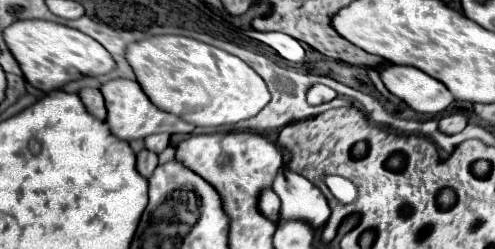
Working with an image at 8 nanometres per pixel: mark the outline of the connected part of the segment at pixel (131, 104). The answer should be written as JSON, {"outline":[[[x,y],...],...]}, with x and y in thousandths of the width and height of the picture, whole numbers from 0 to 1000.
{"outline":[[[222,321],[222,329],[206,337],[202,369],[206,369],[210,410],[214,410],[214,442],[218,442],[214,490],[222,506],[222,530],[242,562],[263,570],[263,562],[275,562],[275,554],[295,554],[303,538],[319,538],[319,530],[384,538],[392,522],[392,506],[372,490],[368,474],[315,434],[275,321]]]}

